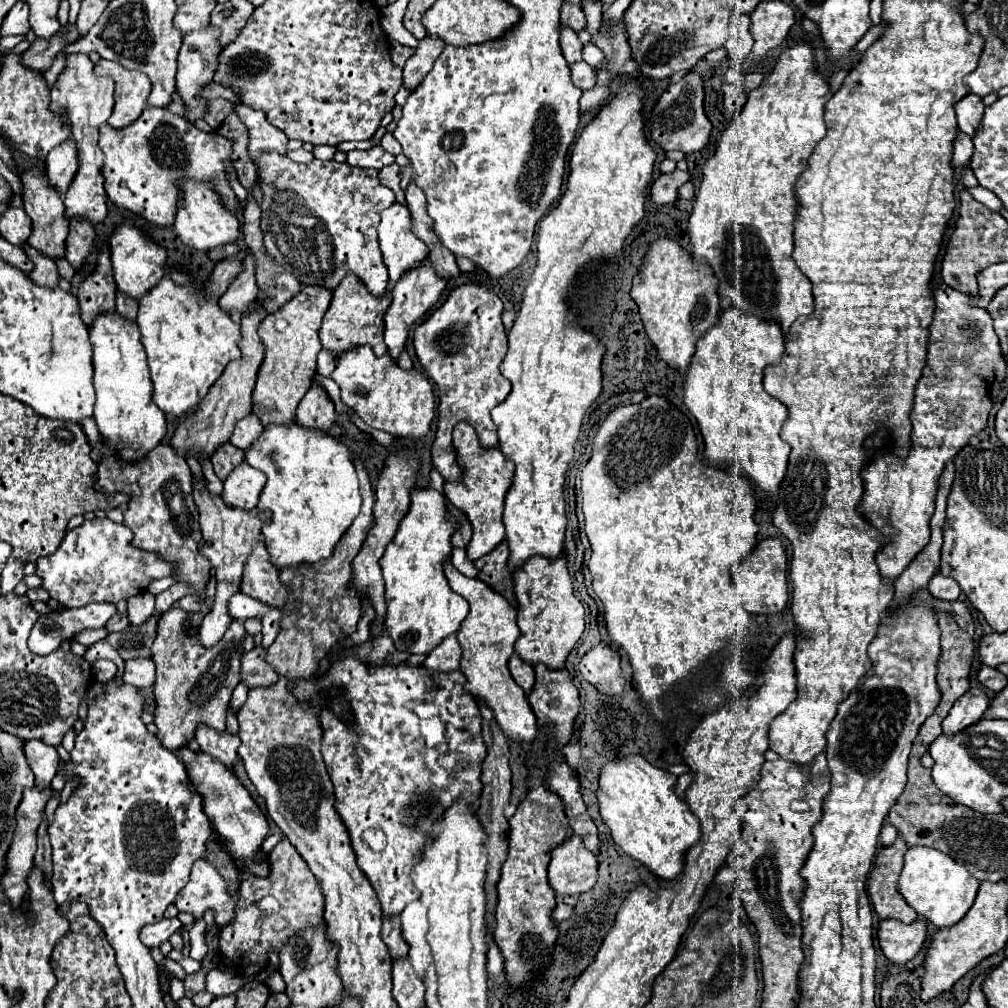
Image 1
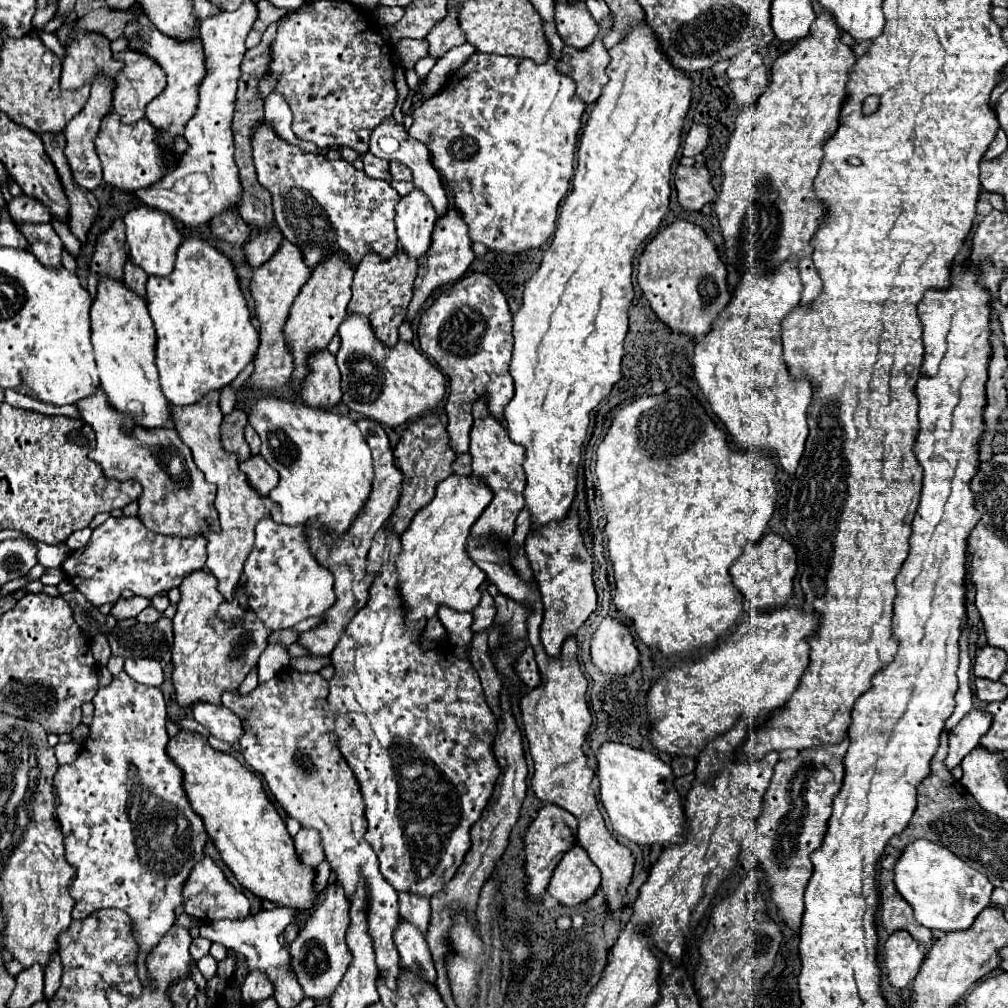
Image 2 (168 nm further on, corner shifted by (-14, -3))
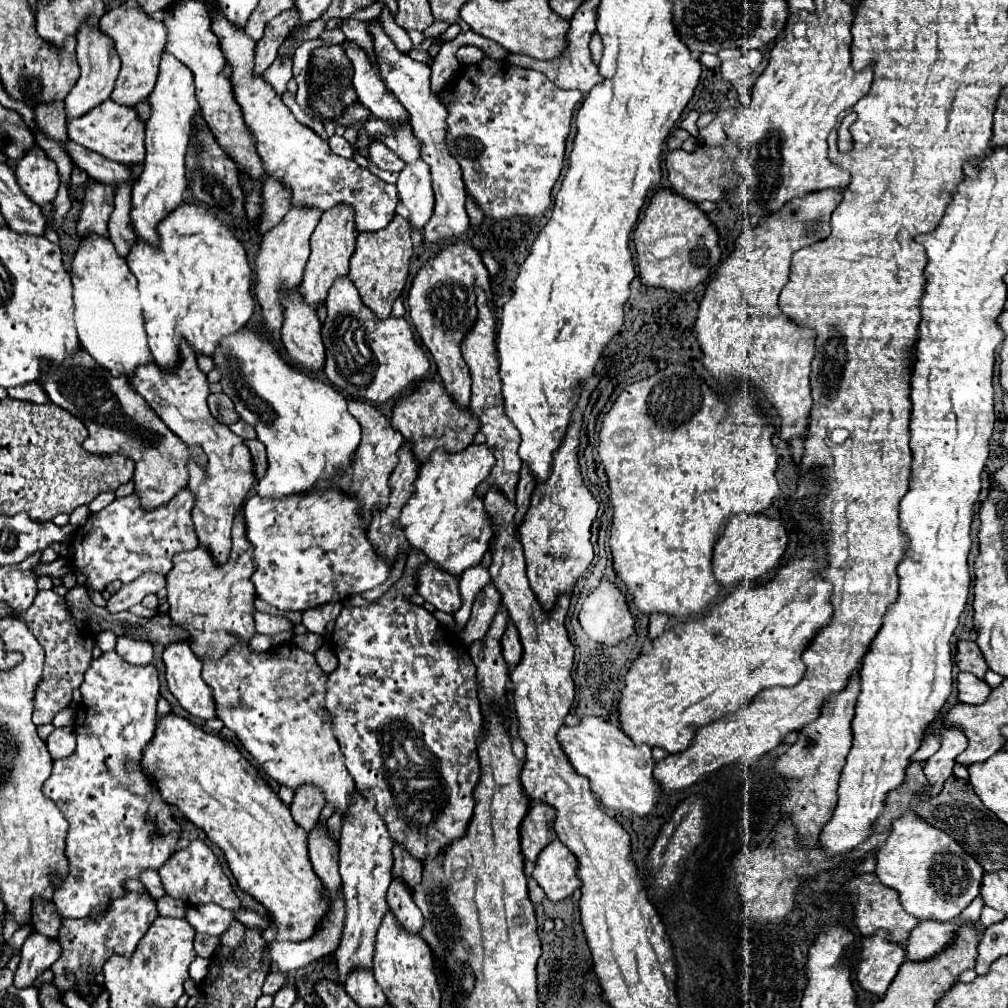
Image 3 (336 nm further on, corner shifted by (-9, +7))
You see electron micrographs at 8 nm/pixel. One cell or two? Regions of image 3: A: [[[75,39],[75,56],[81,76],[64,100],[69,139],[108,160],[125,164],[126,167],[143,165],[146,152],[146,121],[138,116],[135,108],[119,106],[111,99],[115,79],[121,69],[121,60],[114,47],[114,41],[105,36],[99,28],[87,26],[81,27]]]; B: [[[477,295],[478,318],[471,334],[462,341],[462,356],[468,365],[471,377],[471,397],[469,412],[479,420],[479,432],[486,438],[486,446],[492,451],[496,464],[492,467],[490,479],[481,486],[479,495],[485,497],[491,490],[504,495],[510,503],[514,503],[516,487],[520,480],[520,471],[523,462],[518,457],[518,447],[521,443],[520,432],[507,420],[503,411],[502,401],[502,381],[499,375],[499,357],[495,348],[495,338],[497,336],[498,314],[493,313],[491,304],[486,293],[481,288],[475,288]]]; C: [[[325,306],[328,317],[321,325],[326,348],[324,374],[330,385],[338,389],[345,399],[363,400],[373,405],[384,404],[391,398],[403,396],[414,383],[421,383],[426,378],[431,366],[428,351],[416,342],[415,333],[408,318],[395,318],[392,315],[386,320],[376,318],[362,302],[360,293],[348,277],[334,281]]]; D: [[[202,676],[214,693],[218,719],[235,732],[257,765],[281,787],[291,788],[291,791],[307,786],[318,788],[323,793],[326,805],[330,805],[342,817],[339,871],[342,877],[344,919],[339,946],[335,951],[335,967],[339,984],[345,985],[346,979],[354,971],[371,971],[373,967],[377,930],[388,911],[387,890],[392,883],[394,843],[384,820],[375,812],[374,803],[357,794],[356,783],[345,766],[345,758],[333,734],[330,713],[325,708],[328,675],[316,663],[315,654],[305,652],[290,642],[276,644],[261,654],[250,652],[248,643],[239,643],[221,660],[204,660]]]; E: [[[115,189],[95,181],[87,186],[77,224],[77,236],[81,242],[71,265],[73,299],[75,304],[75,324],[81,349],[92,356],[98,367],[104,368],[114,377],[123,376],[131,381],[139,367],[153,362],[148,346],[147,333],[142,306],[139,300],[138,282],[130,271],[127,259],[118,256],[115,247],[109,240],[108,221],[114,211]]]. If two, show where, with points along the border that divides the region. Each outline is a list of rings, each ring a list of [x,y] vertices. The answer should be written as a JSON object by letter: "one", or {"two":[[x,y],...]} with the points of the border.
{"A":{"two":[[110,99],[105,99],[86,113],[67,121]]},"B":"one","C":"one","D":{"two":[[356,792],[354,800],[349,806],[347,816],[342,818]]},"E":{"two":[[108,237],[91,233],[81,239]]}}

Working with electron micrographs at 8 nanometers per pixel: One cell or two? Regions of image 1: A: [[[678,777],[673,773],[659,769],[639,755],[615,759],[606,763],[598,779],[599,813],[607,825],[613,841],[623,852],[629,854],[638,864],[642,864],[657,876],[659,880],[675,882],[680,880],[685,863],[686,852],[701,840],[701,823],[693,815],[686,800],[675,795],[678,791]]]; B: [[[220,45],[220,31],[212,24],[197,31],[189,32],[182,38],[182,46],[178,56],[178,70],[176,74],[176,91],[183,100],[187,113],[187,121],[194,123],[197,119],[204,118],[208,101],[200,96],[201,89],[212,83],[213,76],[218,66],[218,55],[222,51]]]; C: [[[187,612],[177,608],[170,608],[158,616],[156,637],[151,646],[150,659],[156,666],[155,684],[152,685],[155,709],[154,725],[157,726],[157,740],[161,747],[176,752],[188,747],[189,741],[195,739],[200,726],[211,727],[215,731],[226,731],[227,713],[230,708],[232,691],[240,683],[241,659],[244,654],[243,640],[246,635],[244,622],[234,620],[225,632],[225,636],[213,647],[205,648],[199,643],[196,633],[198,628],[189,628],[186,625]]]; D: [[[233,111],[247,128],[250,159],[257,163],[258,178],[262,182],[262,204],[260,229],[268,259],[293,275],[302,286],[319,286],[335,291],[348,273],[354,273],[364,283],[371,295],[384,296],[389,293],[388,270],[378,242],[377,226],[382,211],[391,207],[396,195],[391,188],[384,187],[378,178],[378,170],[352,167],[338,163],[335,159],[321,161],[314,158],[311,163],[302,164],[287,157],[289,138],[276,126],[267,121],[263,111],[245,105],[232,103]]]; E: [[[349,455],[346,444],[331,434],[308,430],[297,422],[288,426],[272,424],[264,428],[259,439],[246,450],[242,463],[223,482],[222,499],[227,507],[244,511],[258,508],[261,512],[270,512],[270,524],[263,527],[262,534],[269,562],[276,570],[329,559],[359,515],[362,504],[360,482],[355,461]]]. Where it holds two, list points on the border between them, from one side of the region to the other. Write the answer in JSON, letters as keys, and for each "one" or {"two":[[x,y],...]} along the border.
{"A":"one","B":"one","C":"one","D":{"two":[[286,156],[282,156],[276,151],[265,151],[257,162]]},"E":{"two":[[243,460],[257,468],[265,478],[255,505],[256,507]]}}

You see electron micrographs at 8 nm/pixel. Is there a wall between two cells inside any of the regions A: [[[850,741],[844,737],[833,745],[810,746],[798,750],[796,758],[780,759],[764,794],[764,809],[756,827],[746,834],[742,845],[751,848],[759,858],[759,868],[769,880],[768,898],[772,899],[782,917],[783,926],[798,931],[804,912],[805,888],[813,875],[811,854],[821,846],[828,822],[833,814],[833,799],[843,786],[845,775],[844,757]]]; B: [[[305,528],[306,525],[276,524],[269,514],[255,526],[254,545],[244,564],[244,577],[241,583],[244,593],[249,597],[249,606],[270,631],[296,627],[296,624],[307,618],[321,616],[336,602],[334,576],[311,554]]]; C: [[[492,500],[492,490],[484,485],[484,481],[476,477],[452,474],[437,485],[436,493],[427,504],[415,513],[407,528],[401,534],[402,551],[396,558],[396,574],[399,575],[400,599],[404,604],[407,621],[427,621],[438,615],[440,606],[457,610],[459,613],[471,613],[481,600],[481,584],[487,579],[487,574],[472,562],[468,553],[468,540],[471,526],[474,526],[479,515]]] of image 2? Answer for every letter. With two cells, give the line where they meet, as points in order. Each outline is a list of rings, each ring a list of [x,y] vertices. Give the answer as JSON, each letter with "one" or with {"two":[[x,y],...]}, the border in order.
{"A":"one","B":"one","C":"one"}

